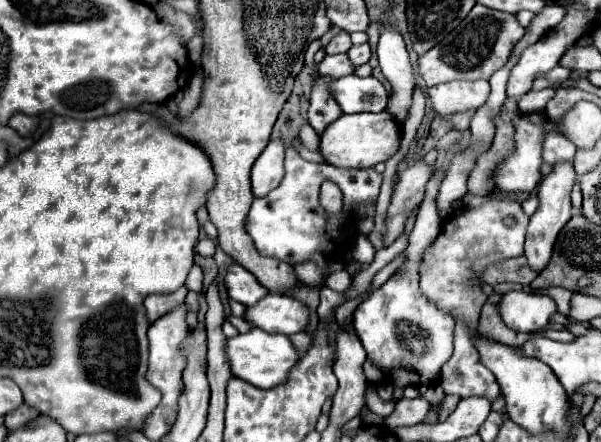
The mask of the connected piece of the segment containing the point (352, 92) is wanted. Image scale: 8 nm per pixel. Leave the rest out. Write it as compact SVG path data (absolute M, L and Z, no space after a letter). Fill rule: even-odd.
M344 76L332 84L332 92L336 94L336 102L340 104L344 114L382 112L388 102L386 88L374 76Z

